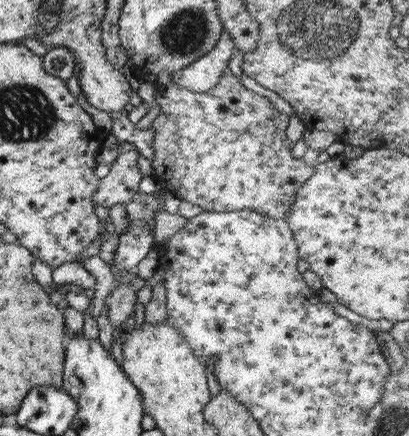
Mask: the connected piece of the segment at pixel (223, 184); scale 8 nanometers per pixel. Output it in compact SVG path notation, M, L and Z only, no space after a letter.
M224 73L218 83L209 90L196 93L178 85L162 85L162 89L154 94L156 105L160 110L160 114L154 117L154 121L150 125L149 129L154 131L152 137L151 149L154 151L153 159L151 160L152 177L161 181L161 183L168 183L168 191L178 197L180 200L188 201L194 205L201 207L203 211L209 212L221 212L221 211L234 211L241 209L249 209L256 213L268 216L269 218L283 219L288 213L292 202L294 201L294 195L298 192L298 189L307 181L310 174L313 172L314 163L310 166L302 162L300 158L294 158L290 154L290 146L288 145L284 130L288 124L288 116L278 113L274 109L273 105L269 103L266 98L252 92L251 90L245 89L240 85L239 79L232 77L228 73Z

